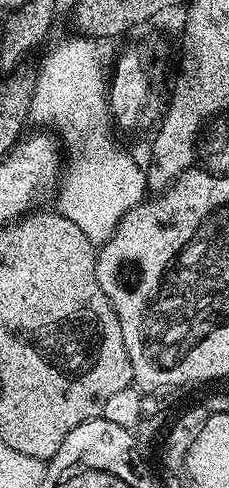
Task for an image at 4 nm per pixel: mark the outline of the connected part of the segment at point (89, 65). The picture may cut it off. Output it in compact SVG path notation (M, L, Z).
M90 37L77 38L60 40L43 57L42 64L36 67L30 123L39 123L42 126L39 128L49 129L64 148L64 170L56 192L58 214L68 217L72 225L77 225L84 232L84 237L103 244L110 240L123 217L147 198L146 172L141 166L138 168L133 157L110 136L112 116L108 102L108 79L105 74L102 76L99 44Z

